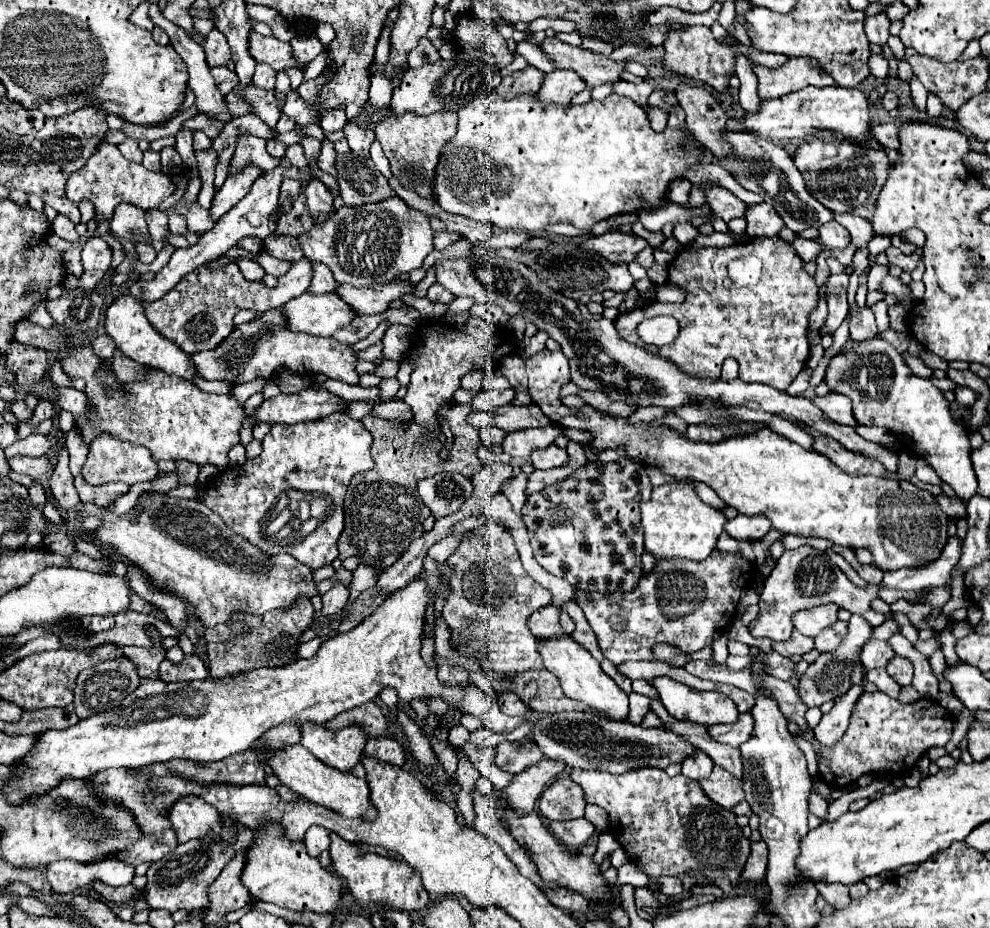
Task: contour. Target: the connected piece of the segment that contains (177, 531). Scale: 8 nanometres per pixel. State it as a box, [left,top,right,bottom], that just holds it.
[74,491,318,629]

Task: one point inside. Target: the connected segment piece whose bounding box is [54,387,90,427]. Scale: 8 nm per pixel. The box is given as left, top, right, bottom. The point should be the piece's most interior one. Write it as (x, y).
(72, 400)

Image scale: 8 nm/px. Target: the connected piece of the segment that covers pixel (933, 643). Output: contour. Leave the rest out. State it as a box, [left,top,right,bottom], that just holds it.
[914,639,940,657]

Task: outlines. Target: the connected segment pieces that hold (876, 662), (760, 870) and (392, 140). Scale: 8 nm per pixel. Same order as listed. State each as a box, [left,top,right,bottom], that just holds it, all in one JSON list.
[[862,641,894,669],[742,841,766,881],[376,111,458,203]]

